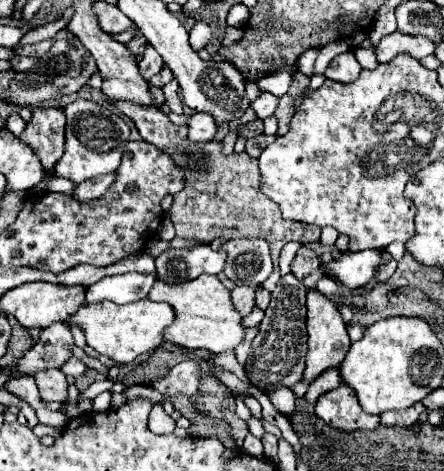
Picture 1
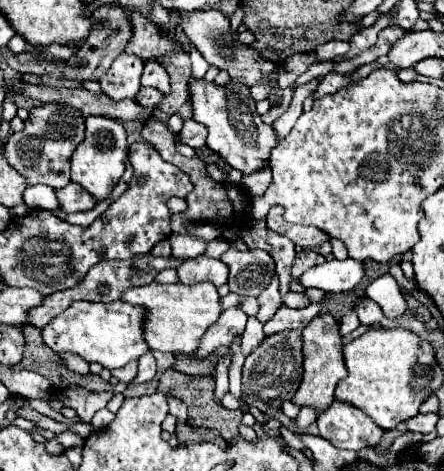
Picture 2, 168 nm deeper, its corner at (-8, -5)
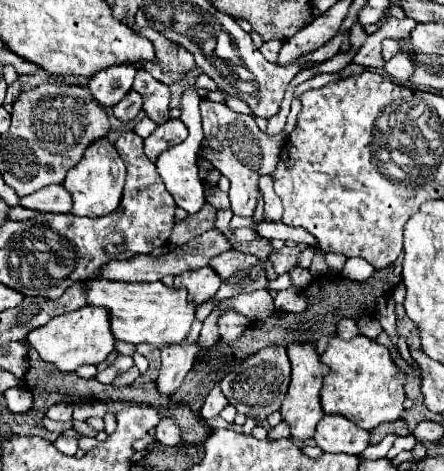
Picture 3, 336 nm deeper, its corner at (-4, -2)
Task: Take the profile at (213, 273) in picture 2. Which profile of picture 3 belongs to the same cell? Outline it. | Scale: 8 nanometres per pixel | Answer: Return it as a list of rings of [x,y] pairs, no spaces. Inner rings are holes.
[[[210,266],[204,270],[196,270],[192,274],[180,274],[174,278],[174,288],[186,288],[188,290],[188,302],[200,306],[208,300],[212,300],[220,288],[220,278],[216,276]]]

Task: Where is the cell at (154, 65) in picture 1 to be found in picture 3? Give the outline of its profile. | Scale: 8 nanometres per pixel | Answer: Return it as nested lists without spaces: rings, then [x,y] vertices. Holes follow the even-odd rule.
[[[144,68],[138,70],[132,90],[138,92],[144,100],[144,114],[156,124],[164,124],[170,120],[170,88],[162,82],[156,82]]]

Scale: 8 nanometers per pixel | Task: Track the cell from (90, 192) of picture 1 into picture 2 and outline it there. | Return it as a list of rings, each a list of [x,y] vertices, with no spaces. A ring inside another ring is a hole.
[[[68,183],[64,189],[56,191],[60,197],[60,209],[66,213],[74,213],[74,211],[90,211],[94,209],[94,205],[98,203],[96,197],[92,197],[90,193],[86,193],[86,189],[82,189],[76,183]]]

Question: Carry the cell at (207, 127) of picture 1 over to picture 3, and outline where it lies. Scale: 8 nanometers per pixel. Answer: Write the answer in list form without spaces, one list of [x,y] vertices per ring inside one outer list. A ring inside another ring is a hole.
[[[168,120],[168,122],[160,124],[160,126],[144,140],[144,154],[146,154],[152,162],[156,162],[158,156],[160,156],[164,150],[180,144],[186,136],[188,136],[188,130],[186,130],[186,126],[184,126],[182,120]]]

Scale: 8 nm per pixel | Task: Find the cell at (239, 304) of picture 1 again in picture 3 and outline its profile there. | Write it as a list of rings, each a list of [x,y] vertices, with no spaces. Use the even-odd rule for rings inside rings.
[[[172,344],[162,350],[162,368],[156,380],[156,388],[160,394],[172,396],[180,388],[180,384],[184,382],[184,376],[192,368],[196,354],[200,350],[202,348],[196,344],[190,344],[190,346]]]

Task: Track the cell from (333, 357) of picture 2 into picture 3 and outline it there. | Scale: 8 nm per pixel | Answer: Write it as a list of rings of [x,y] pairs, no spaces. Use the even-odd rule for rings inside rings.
[[[300,344],[288,346],[288,358],[292,362],[292,380],[290,380],[286,398],[282,402],[280,414],[282,414],[282,420],[290,426],[290,436],[298,442],[306,442],[314,436],[316,424],[324,416],[322,406],[320,406],[320,384],[328,368],[322,366],[320,356],[314,352],[314,344],[312,346],[300,346]]]

